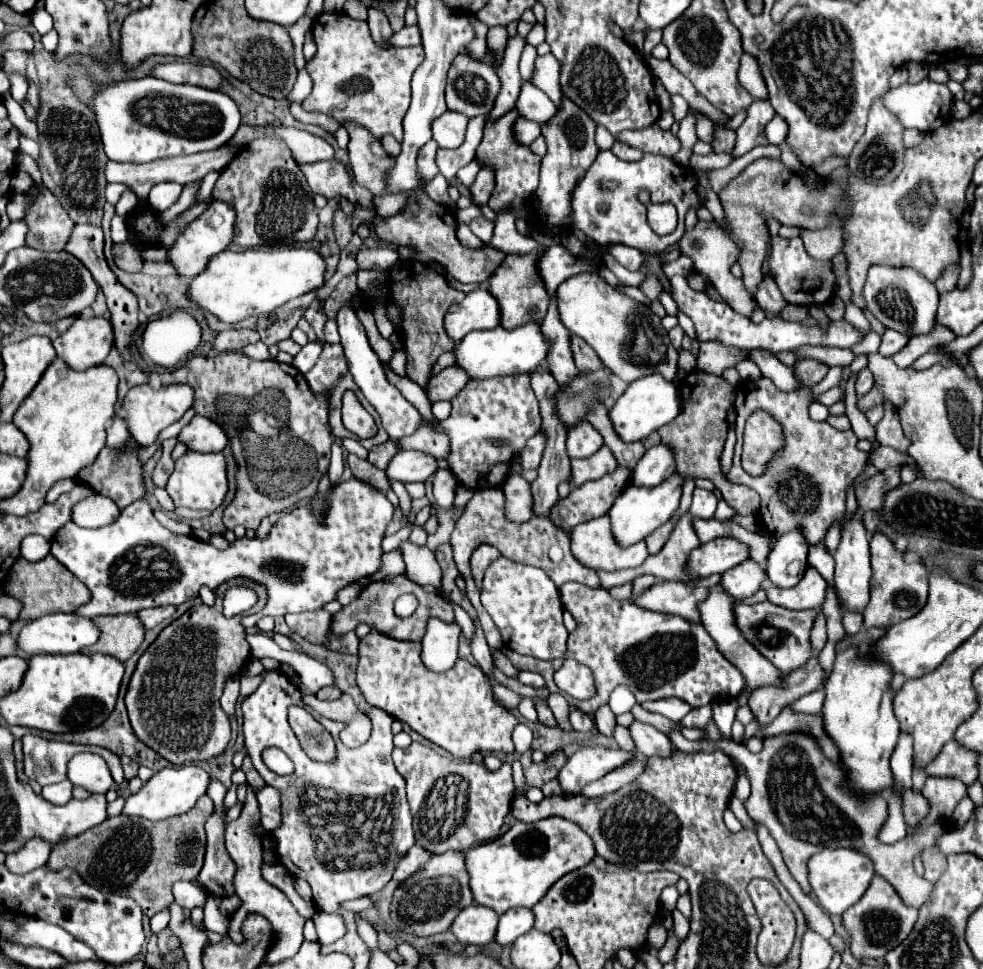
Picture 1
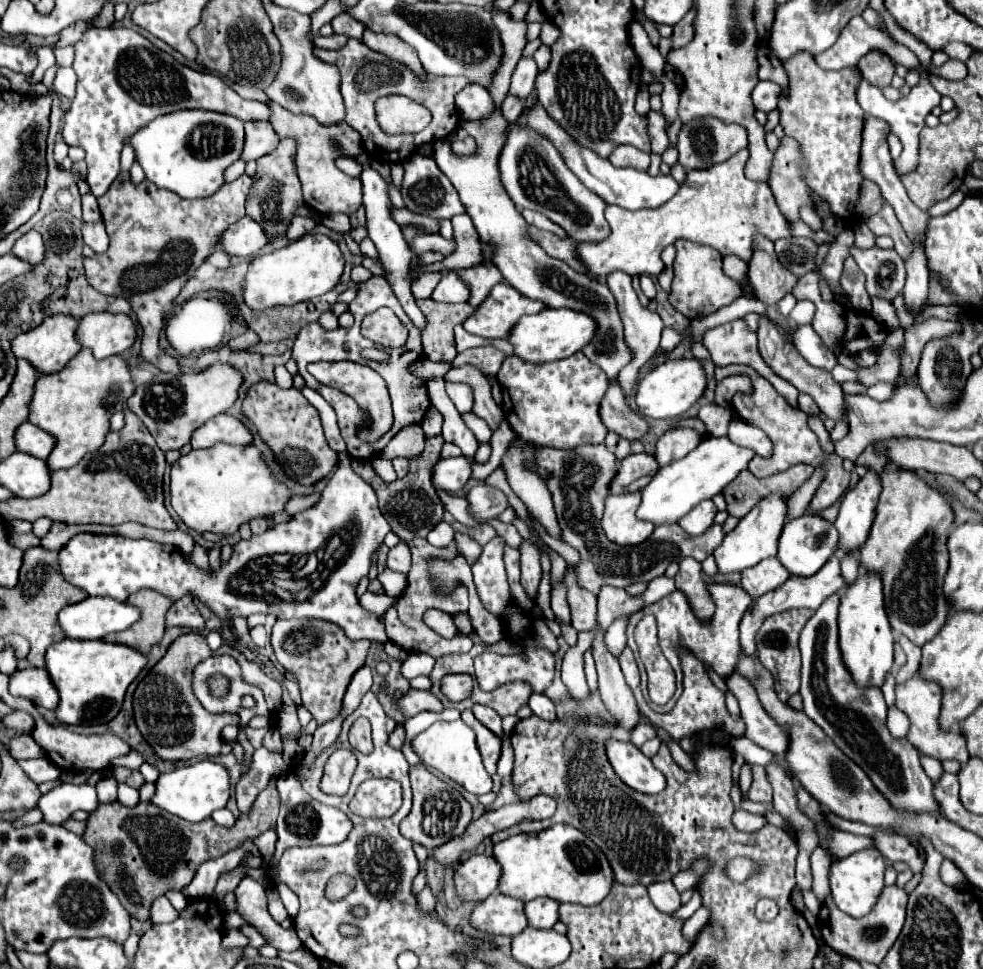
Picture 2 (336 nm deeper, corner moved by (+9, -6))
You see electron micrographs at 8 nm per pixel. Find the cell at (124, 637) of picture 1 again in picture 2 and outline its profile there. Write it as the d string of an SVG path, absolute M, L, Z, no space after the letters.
M139 590L139 594L131 594L127 602L141 610L141 620L123 632L107 634L103 640L127 644L135 650L141 650L143 654L149 654L149 650L163 638L165 614L173 600L163 598L163 594L155 594L155 590Z

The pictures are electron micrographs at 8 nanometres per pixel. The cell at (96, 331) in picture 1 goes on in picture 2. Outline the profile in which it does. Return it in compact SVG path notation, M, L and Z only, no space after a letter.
M95 312L81 318L77 338L83 348L91 348L97 360L121 354L137 338L137 322L127 314Z

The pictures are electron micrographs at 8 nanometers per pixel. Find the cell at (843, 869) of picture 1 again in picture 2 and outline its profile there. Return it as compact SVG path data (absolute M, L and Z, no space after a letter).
M859 850L839 862L833 862L831 866L831 894L839 910L853 918L861 918L869 914L879 900L879 894L885 886L883 876L885 876L885 858L879 854L879 850Z

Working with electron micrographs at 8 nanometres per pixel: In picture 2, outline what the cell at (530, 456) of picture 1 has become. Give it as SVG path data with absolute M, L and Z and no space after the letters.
M487 484L473 486L467 492L467 502L469 502L469 514L477 522L487 522L491 518L497 518L509 506L505 494Z

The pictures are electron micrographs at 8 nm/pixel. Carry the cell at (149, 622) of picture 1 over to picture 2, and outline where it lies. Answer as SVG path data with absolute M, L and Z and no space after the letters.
M179 598L171 610L167 612L167 626L185 626L195 632L201 632L205 628L205 618L193 604L193 598Z

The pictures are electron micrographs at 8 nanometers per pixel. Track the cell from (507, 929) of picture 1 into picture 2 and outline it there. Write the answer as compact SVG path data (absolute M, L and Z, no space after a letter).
M535 898L525 904L525 912L529 926L553 928L553 924L559 920L559 902L555 902L553 898Z

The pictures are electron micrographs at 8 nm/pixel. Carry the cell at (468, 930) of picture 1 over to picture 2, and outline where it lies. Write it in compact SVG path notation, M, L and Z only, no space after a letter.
M495 892L475 906L471 922L477 930L491 936L515 936L527 928L525 904L519 898Z

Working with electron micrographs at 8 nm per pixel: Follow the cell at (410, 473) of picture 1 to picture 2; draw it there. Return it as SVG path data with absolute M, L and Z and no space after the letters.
M467 456L439 460L433 472L433 486L443 488L447 492L461 490L471 478L471 462L473 460Z

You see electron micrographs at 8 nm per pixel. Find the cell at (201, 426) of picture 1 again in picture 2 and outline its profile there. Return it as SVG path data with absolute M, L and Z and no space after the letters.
M219 414L219 416L207 420L199 430L195 430L195 434L191 438L191 446L193 448L209 448L217 442L247 446L253 442L253 434L235 416Z

